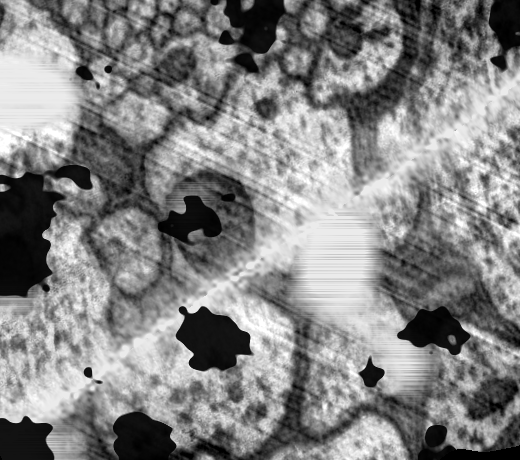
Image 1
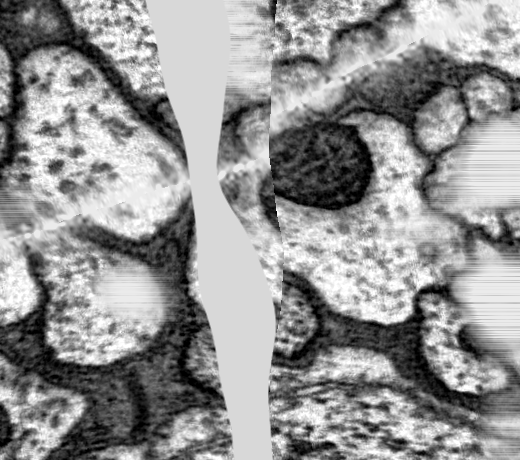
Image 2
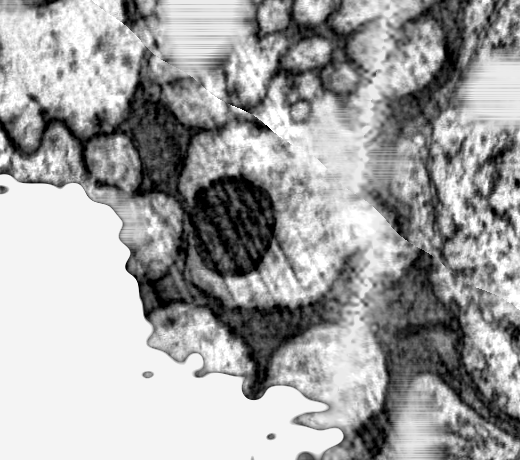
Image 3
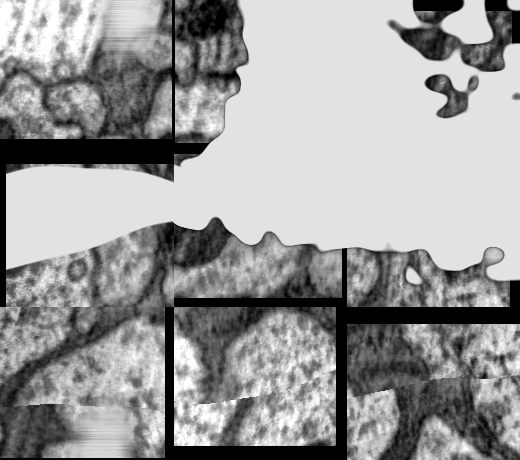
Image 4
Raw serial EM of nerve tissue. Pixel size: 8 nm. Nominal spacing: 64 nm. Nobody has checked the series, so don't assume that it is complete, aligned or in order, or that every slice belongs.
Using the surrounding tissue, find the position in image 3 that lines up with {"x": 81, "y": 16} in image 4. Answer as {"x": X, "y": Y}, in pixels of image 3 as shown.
{"x": 115, "y": 60}

